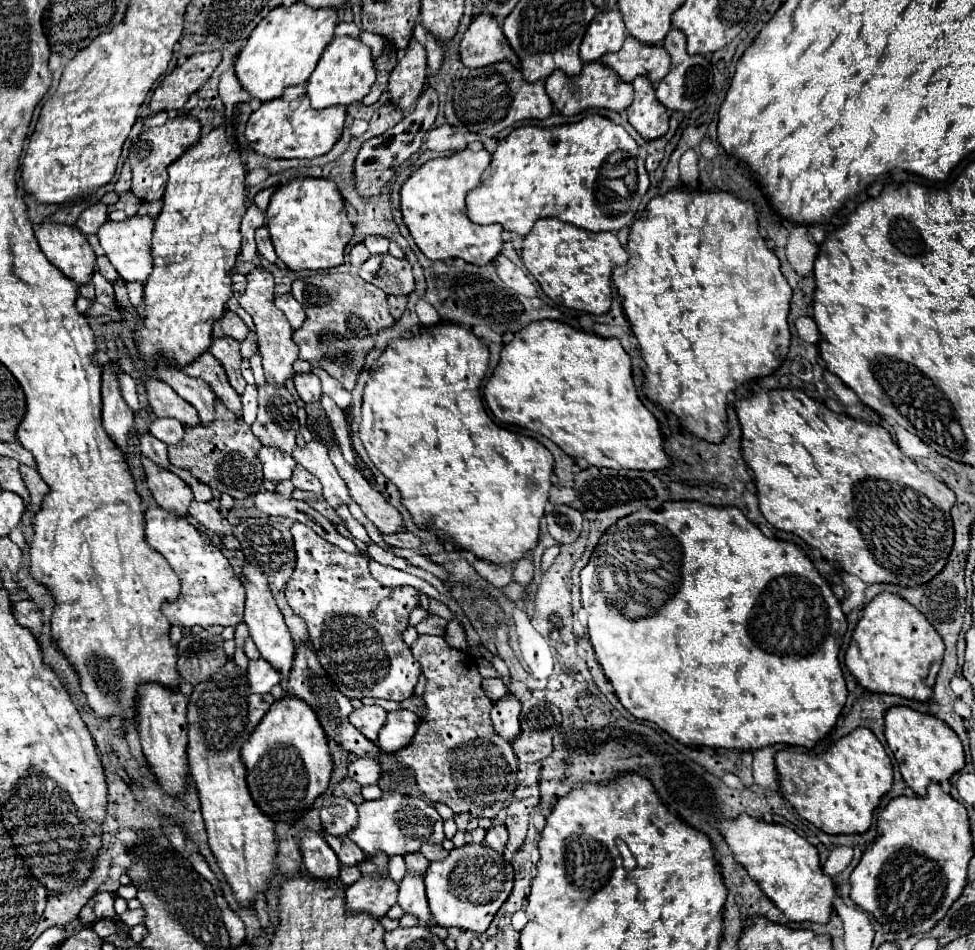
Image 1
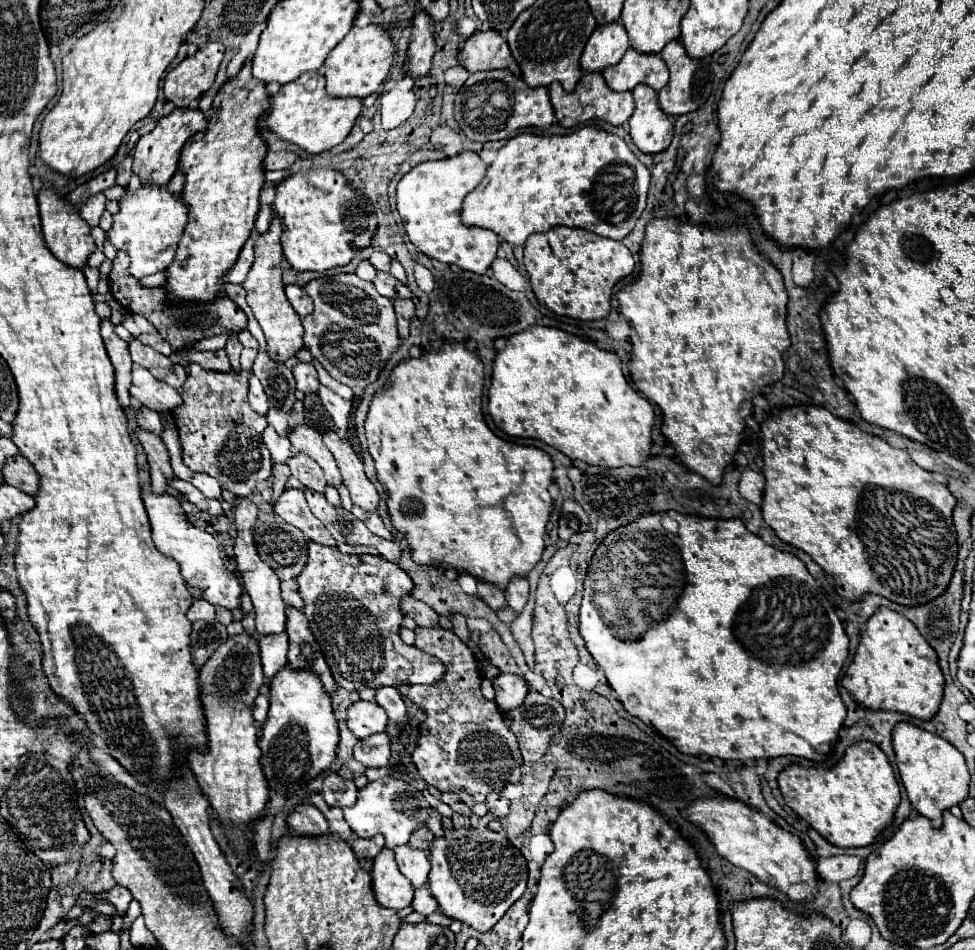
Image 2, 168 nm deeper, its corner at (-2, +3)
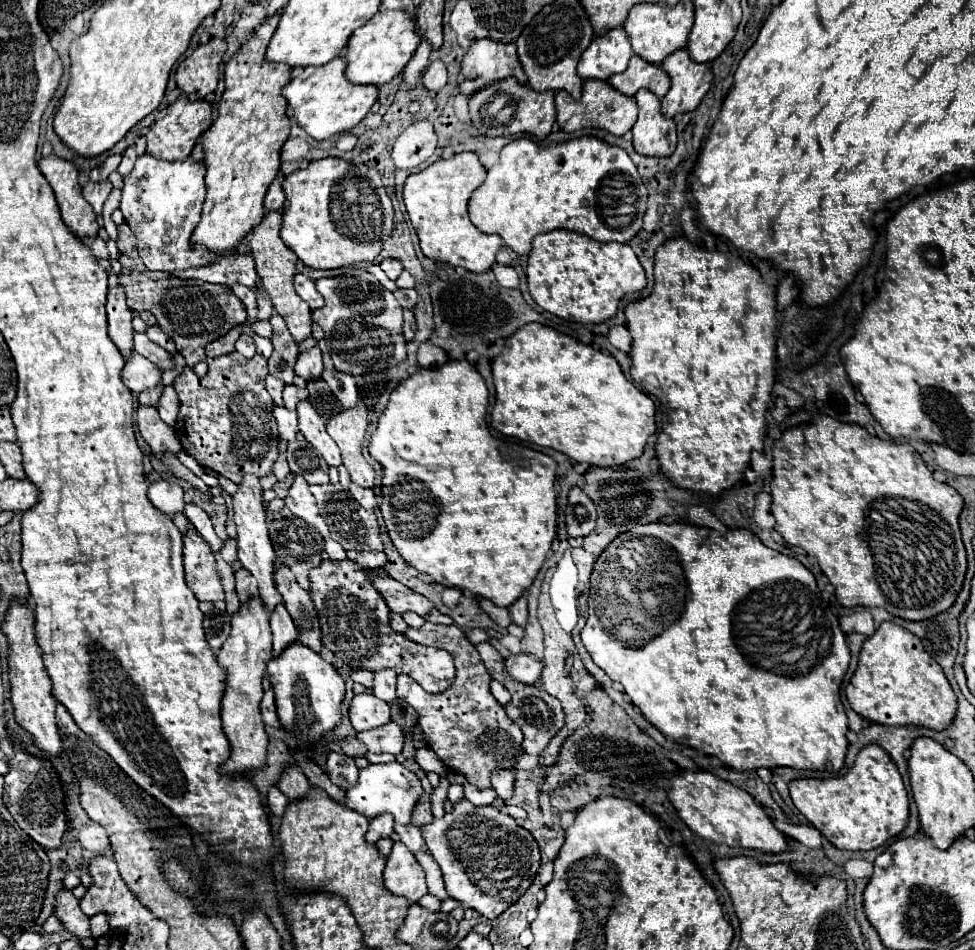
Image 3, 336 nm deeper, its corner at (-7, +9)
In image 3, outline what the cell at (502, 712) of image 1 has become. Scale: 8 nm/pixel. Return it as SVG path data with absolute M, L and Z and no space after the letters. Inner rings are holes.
M511 654L505 660L505 672L507 676L511 676L513 680L521 682L521 684L535 684L541 676L541 660L529 656L529 654Z

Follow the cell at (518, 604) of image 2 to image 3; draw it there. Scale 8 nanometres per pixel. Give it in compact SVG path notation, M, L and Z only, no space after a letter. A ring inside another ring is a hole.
M521 596L517 598L511 606L509 606L509 614L511 614L511 620L519 626L525 626L527 624L527 598Z

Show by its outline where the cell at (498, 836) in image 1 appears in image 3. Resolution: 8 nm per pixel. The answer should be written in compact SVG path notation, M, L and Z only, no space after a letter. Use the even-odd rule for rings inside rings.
M495 770L491 782L493 782L493 790L501 800L509 800L513 796L513 786L515 786L513 770Z

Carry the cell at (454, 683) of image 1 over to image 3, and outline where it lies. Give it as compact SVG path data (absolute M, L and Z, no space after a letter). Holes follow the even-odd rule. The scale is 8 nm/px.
M425 622L421 628L409 628L405 636L413 642L447 650L455 660L457 678L445 692L439 694L425 692L413 678L397 678L397 696L417 710L425 740L429 748L441 758L441 762L449 770L463 774L475 788L489 788L491 772L495 768L513 768L517 756L523 754L521 728L505 714L505 708L495 700L495 696L491 696L491 676L485 670L479 652L467 640L463 628L455 624L443 626Z

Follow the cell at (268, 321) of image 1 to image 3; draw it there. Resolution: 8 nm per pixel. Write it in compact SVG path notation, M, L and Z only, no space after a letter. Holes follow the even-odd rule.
M267 212L265 218L261 220L261 224L257 224L251 234L247 236L247 240L251 238L251 250L253 250L253 258L255 258L255 270L257 276L261 280L261 292L265 292L271 302L273 302L273 310L279 312L279 316L283 316L283 320L287 322L287 328L293 336L295 342L303 342L307 336L311 336L311 308L297 296L297 292L293 290L293 276L295 276L295 262L297 256L291 252L291 248L287 248L279 236L283 218L279 212Z

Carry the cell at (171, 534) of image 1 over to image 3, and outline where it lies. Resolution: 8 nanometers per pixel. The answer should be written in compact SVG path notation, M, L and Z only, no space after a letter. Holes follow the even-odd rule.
M159 480L159 482L151 484L151 488L149 488L147 494L149 494L151 504L159 512L163 512L165 516L169 516L169 518L173 518L175 514L183 512L183 508L185 508L183 490L177 484L169 484L165 480Z

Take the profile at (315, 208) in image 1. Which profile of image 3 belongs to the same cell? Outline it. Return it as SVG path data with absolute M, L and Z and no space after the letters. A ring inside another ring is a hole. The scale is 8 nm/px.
M323 158L309 162L307 168L295 170L283 180L285 204L281 208L283 214L283 228L281 238L283 242L297 254L297 258L309 268L341 268L353 266L357 262L373 262L375 256L381 252L383 240L387 240L393 232L393 206L381 182L377 170L361 166L355 168L351 162L341 158ZM341 230L355 230L355 238L343 234Z

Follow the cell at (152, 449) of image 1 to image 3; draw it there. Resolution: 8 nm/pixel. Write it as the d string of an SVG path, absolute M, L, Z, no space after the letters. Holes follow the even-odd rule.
M157 386L155 390L149 390L149 392L141 392L139 394L139 404L143 406L157 406L159 398L161 398L161 392L163 392L163 386Z

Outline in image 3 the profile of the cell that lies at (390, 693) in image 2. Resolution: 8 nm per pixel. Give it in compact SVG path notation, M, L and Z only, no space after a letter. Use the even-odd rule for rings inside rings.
M381 670L375 674L375 684L373 684L373 694L385 702L395 702L397 700L397 688L395 688L397 674L393 670Z

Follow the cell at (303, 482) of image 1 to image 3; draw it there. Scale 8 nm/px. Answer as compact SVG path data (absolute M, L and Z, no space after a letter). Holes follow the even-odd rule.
M305 440L291 442L287 446L287 462L291 472L301 474L309 484L327 484L329 482L329 466L323 458L319 458L313 446Z

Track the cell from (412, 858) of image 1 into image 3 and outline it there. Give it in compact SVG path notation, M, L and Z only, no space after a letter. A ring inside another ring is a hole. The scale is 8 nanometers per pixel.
M423 794L419 798L419 804L415 806L415 812L413 812L413 824L423 828L425 824L429 824L429 820L433 820L433 814L431 814L431 802L429 802L429 794Z

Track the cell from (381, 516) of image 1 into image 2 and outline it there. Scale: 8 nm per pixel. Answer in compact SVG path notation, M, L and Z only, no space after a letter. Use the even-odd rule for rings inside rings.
M326 432L324 444L328 446L328 450L332 452L332 456L338 462L338 468L342 472L342 482L350 490L352 502L364 510L374 512L378 508L380 496L378 496L374 484L366 478L364 466L362 466L360 458L356 456L352 444L348 440L338 438L336 432Z

